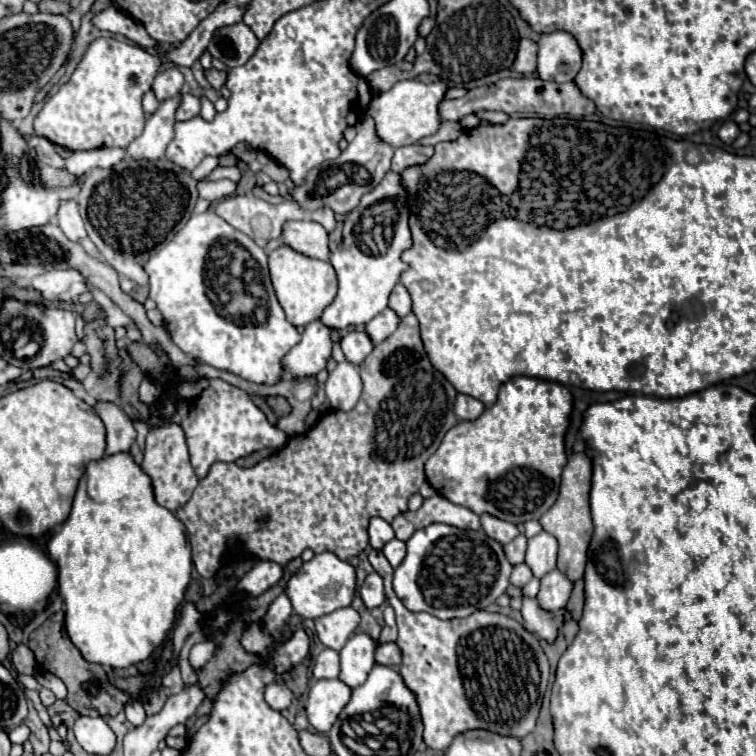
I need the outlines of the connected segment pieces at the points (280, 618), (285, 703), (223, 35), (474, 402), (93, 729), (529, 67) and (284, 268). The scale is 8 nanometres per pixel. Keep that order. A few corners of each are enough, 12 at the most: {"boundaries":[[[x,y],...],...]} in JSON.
{"boundaries":[[[286,593],[270,603],[264,615],[266,631],[278,629],[290,617],[292,603]],[[280,683],[264,691],[266,703],[284,711],[292,705],[294,693]],[[246,23],[216,31],[208,51],[228,69],[244,65],[260,39]],[[458,395],[454,415],[476,421],[486,407],[478,399]],[[80,717],[76,741],[90,755],[110,755],[116,735],[102,717]],[[520,39],[512,69],[524,75],[536,71],[538,45]],[[288,245],[270,253],[276,297],[308,325],[336,297],[328,261]]]}

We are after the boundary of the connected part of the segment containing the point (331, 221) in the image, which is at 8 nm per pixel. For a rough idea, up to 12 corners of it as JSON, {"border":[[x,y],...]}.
{"border":[[320,207],[310,213],[312,221],[324,225],[326,231],[336,227],[334,211]]}

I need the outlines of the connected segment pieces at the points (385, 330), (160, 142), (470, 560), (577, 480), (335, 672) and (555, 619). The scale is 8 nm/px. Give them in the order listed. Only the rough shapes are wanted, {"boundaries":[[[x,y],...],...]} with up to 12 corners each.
{"boundaries":[[[390,307],[366,325],[374,343],[396,331],[400,317]],[[180,95],[160,103],[126,153],[160,159],[174,137]],[[416,531],[394,571],[410,611],[468,617],[510,585],[484,531]],[[568,457],[558,501],[540,517],[560,543],[558,569],[584,575],[592,461]],[[324,649],[314,659],[316,679],[340,675],[340,655]],[[524,597],[524,629],[550,645],[564,627],[566,609],[556,613]]]}

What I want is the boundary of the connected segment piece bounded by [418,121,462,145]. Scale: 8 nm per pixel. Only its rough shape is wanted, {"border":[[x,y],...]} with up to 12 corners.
{"border":[[442,121],[434,135],[418,141],[436,145],[456,141],[462,135],[460,123]]}

